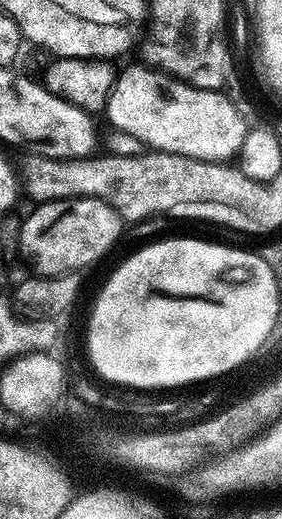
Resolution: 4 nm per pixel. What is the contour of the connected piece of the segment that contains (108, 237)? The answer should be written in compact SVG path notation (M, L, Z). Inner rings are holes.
M63 198L60 202L44 202L33 207L27 218L21 219L22 231L18 233L18 250L30 261L35 275L43 278L57 278L63 274L78 272L81 266L90 266L102 258L118 242L124 220L108 204L95 198Z

